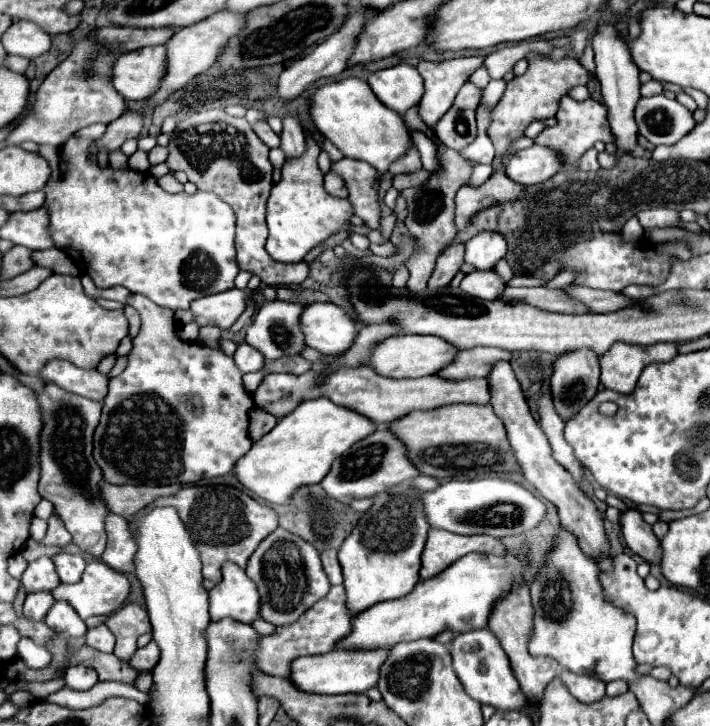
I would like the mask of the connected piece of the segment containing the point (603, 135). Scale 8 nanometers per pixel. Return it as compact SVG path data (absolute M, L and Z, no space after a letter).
M564 96L560 100L560 108L558 108L558 124L552 126L552 128L546 128L542 130L538 136L536 136L536 144L542 144L542 146L550 146L554 150L558 150L562 154L562 160L564 160L564 166L566 168L576 168L576 162L578 158L588 150L592 148L598 140L602 142L610 142L612 140L612 132L610 132L610 126L608 126L608 110L604 104L598 104L596 100L588 98L584 102L576 102L572 100L570 96Z

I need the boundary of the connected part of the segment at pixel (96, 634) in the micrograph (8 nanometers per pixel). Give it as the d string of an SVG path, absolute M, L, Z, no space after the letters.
M100 624L92 630L88 630L86 644L100 650L100 652L112 652L114 650L114 634L104 624Z

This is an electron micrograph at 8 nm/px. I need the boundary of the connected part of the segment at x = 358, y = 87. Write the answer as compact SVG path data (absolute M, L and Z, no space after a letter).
M346 78L318 88L312 96L310 116L316 128L346 158L364 160L372 164L378 170L378 174L386 174L390 164L394 164L414 146L404 120L390 108L384 108L384 104L380 104L368 82L360 78Z

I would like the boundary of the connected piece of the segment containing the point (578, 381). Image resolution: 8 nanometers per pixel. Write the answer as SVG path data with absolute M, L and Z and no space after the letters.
M590 348L564 352L552 364L550 388L556 410L568 420L574 416L598 390L600 384L598 354Z

